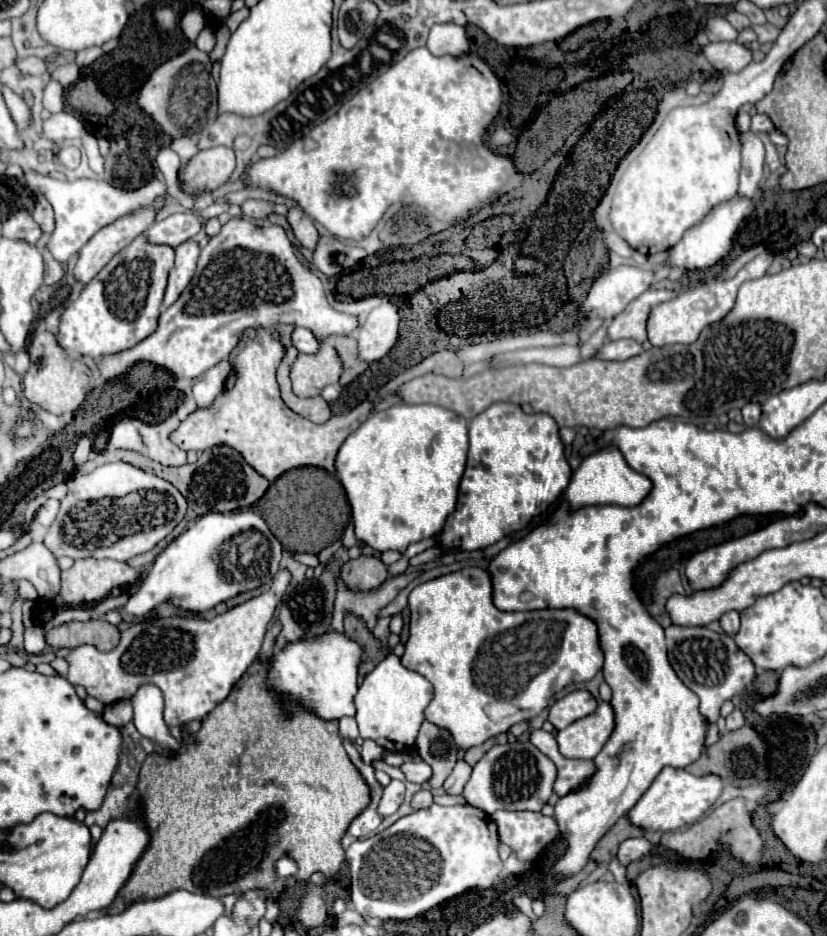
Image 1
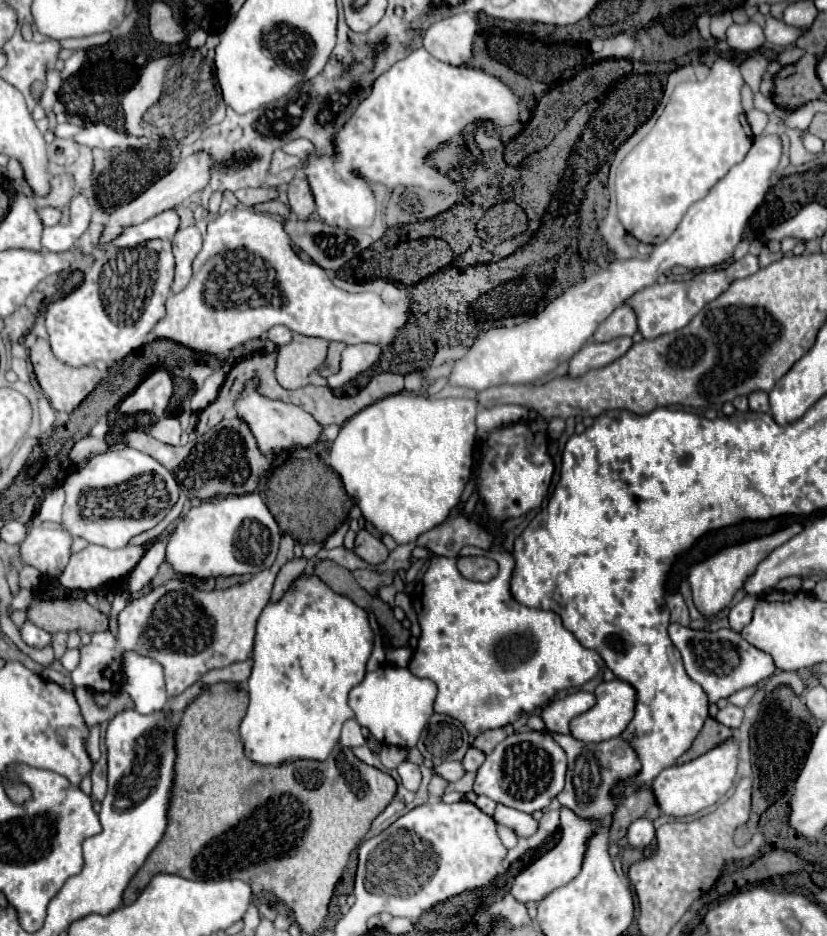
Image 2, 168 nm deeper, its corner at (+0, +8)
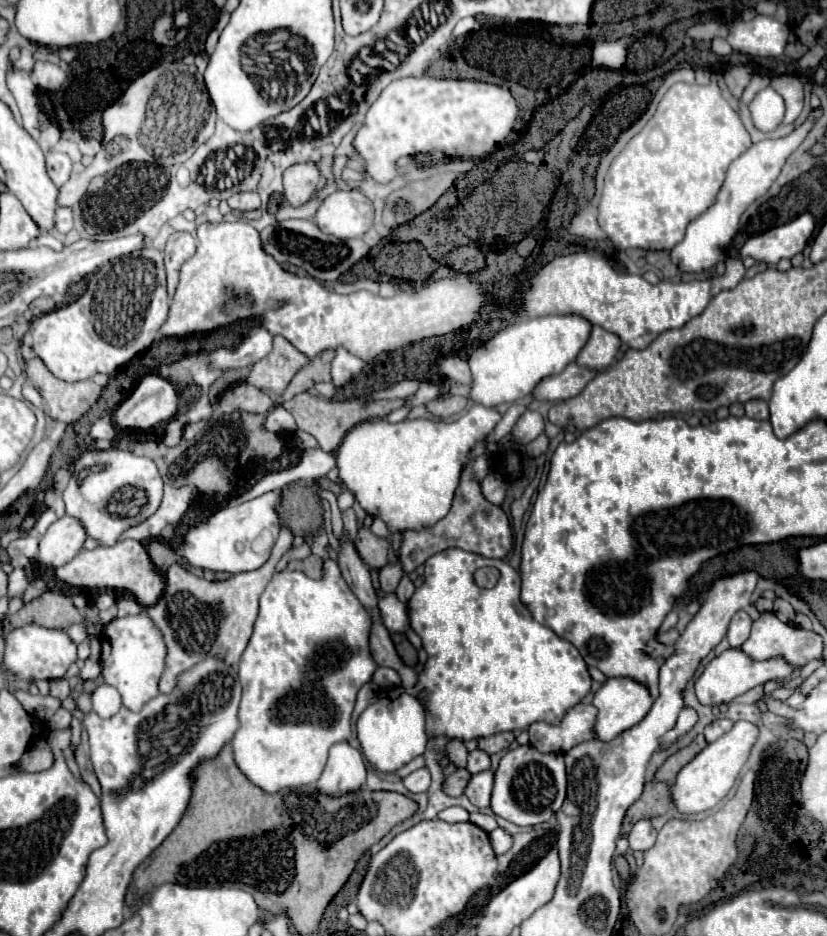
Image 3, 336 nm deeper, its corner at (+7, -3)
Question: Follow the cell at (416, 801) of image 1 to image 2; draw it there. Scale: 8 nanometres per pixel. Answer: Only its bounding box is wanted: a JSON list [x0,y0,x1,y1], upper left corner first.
[428,775,448,799]

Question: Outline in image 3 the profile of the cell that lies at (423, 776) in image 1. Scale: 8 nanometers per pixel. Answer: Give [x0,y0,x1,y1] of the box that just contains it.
[465,770,493,808]

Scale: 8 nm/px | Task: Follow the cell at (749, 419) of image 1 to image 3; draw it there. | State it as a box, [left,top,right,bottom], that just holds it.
[745,400,769,420]

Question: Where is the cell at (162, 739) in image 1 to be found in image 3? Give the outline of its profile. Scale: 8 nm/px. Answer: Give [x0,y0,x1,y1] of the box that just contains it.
[101,614,167,712]

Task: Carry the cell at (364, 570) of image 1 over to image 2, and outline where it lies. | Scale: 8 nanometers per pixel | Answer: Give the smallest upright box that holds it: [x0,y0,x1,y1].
[354,529,388,565]

